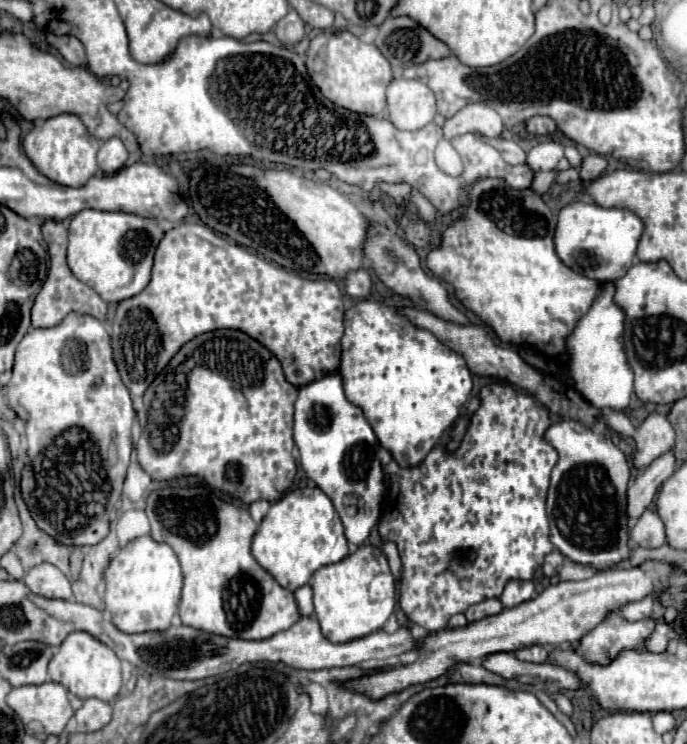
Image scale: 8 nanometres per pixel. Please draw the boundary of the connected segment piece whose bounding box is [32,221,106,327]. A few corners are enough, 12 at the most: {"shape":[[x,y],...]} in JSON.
{"shape":[[46,221],[46,277],[32,327],[54,327],[68,313],[106,317],[100,295],[66,265],[68,231]]}

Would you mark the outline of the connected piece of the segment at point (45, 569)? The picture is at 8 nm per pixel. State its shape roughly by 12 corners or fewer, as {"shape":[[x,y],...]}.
{"shape":[[54,565],[32,567],[24,583],[48,599],[72,599],[70,579]]}

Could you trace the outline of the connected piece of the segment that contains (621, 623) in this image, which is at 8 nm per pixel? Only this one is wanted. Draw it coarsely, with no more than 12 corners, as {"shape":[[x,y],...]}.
{"shape":[[612,611],[580,639],[578,653],[608,663],[622,649],[642,649],[652,619],[628,623]]}

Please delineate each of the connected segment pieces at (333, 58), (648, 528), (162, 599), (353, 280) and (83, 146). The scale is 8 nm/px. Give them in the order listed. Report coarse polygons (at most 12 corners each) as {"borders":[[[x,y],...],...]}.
{"borders":[[[350,31],[318,33],[306,51],[334,105],[386,109],[390,63]],[[646,509],[630,529],[638,547],[666,543],[662,519]],[[150,535],[104,571],[124,633],[162,631],[178,611],[176,553]],[[368,269],[346,277],[346,293],[364,299],[372,291]],[[76,115],[36,123],[22,147],[42,175],[78,187],[100,141]]]}

